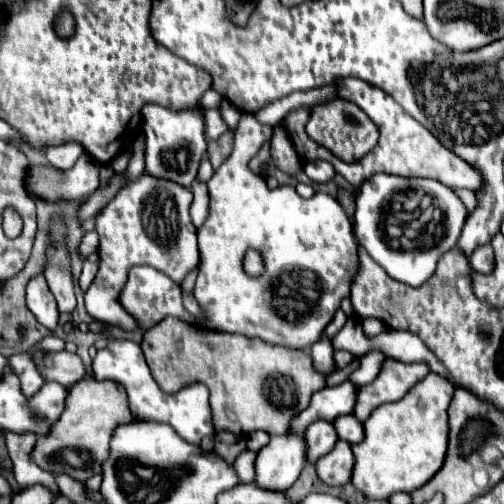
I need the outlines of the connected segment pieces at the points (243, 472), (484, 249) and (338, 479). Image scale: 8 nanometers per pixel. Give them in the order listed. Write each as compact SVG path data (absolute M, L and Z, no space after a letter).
M249 449L243 451L243 453L235 459L233 467L235 467L237 475L239 475L239 483L251 483L251 481L253 481L253 477L255 477L253 463L255 463L255 453L249 451Z
M489 243L479 245L479 247L471 253L469 263L471 263L473 267L479 267L479 265L481 265L481 273L489 273L489 271L493 269L493 249L491 249L491 245L489 245Z
M337 441L333 451L323 455L317 463L317 475L327 485L343 485L351 481L353 471L353 453L351 445L345 441Z

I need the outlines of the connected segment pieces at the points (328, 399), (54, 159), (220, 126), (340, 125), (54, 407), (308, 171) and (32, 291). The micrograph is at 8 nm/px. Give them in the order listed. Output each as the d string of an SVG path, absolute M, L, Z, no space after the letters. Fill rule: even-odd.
M345 381L337 387L325 387L325 389L317 391L313 395L311 405L291 419L287 433L303 435L305 427L313 421L323 419L323 421L333 423L333 419L337 419L339 415L351 413L353 405L355 405L355 393L357 393L357 387L349 381Z
M65 141L65 143L59 143L59 145L51 145L47 149L47 161L53 163L55 167L67 169L83 153L85 153L85 147L79 141Z
M209 109L203 119L205 119L205 135L207 135L207 139L219 139L227 131L227 123L223 121L219 109Z
M333 99L329 103L321 103L321 105L315 105L311 109L311 117L309 117L309 123L307 123L307 135L315 143L333 151L339 159L357 161L367 151L371 151L375 147L375 143L379 139L379 127L375 127L375 123L371 123L371 119L367 119L367 113L361 107L357 107L355 103L351 103L347 99ZM345 115L353 115L359 125L347 123Z
M45 383L33 397L31 397L31 407L43 415L49 423L55 423L63 411L63 401L67 395L67 387L59 383Z
M327 161L305 163L303 171L315 183L329 183L335 177L335 167L331 167L331 163L327 163Z
M43 275L33 277L31 283L27 285L27 307L33 311L37 321L41 321L41 325L45 325L51 331L57 329L57 323L59 323L57 303Z

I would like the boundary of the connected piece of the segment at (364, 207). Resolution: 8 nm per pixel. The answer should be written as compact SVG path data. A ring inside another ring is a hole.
M373 175L371 179L367 179L367 183L363 183L363 187L359 187L357 195L355 195L355 235L359 239L359 243L367 249L367 253L371 255L371 259L375 263L379 263L393 279L407 283L411 287L419 287L421 283L425 283L437 265L437 259L451 251L453 245L457 243L463 223L467 217L467 209L463 207L463 203L453 195L453 191L449 187L445 187L443 183L435 181L435 179L409 179L409 177L399 177L399 175ZM407 189L413 189L415 193L423 193L423 199L429 197L431 201L431 221L425 223L425 227L419 229L417 237L409 237L409 233L405 233L405 229L397 231L399 235L391 235L393 231L387 231L389 225L389 211L391 211L391 199L395 193L403 193Z

